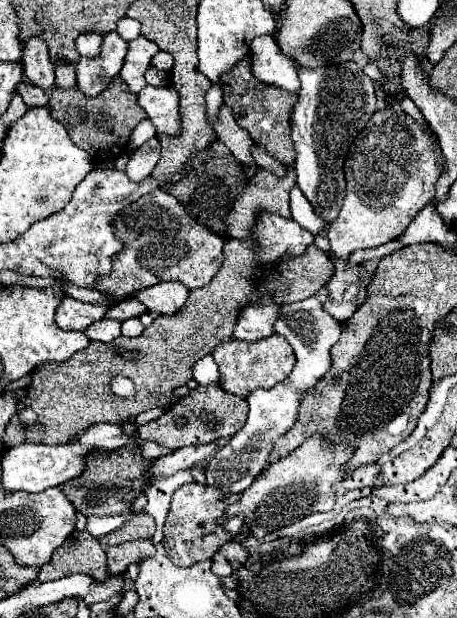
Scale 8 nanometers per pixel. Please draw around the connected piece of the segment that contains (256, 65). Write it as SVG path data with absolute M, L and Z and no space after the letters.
M260 35L250 43L250 59L254 75L268 85L296 93L300 89L298 69L292 59L286 59L274 43L274 35Z

